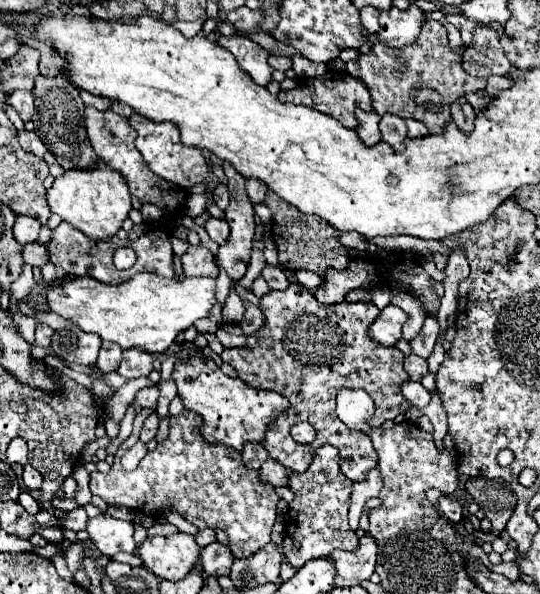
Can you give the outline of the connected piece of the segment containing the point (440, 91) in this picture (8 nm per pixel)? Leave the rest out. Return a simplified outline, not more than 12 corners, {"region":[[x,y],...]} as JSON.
{"region":[[446,28],[376,42],[346,66],[374,112],[450,124],[452,102],[486,84],[462,70]]}

